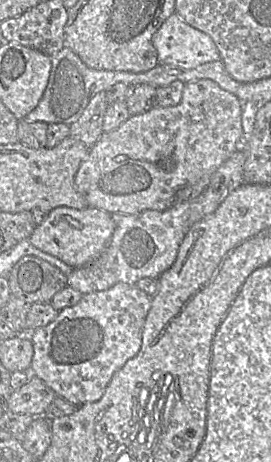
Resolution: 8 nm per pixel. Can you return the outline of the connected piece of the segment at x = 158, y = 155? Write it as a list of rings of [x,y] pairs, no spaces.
[[[201,79],[197,80],[194,82],[189,82],[187,84],[184,84],[184,89],[182,93],[182,98],[181,101],[179,102],[178,105],[174,107],[155,107],[152,108],[144,113],[141,113],[139,115],[131,116],[128,120],[126,120],[124,123],[122,123],[117,129],[111,131],[111,132],[103,132],[103,134],[100,136],[100,138],[92,145],[90,146],[89,153],[87,157],[82,161],[74,179],[74,184],[76,190],[85,198],[87,201],[88,205],[90,207],[95,207],[97,209],[106,211],[110,214],[124,214],[124,215],[133,215],[133,214],[139,214],[147,210],[167,210],[169,209],[174,203],[182,203],[182,202],[177,202],[177,193],[180,189],[182,188],[190,188],[191,189],[191,194],[190,194],[190,199],[194,199],[198,197],[207,187],[207,185],[210,182],[211,176],[213,173],[228,159],[230,158],[238,149],[243,147],[243,129],[242,129],[242,102],[232,93],[223,90],[220,88],[215,82],[207,79]]]

